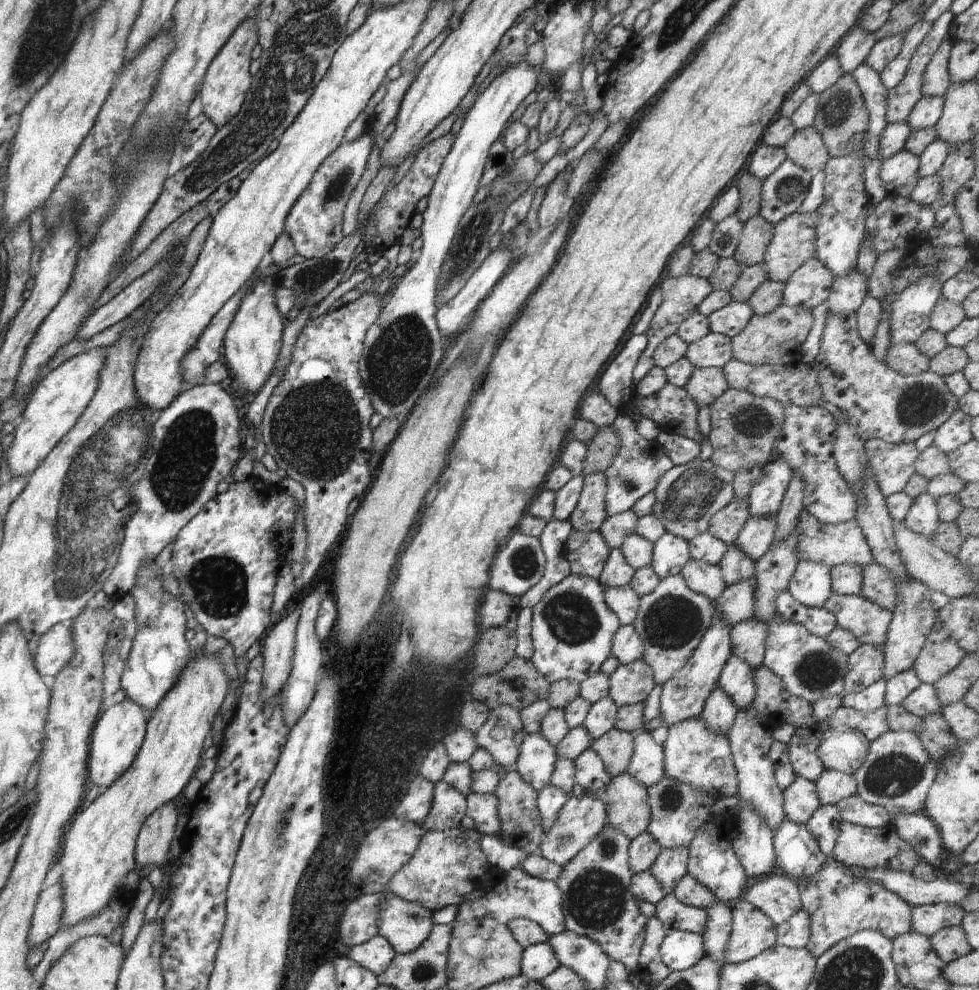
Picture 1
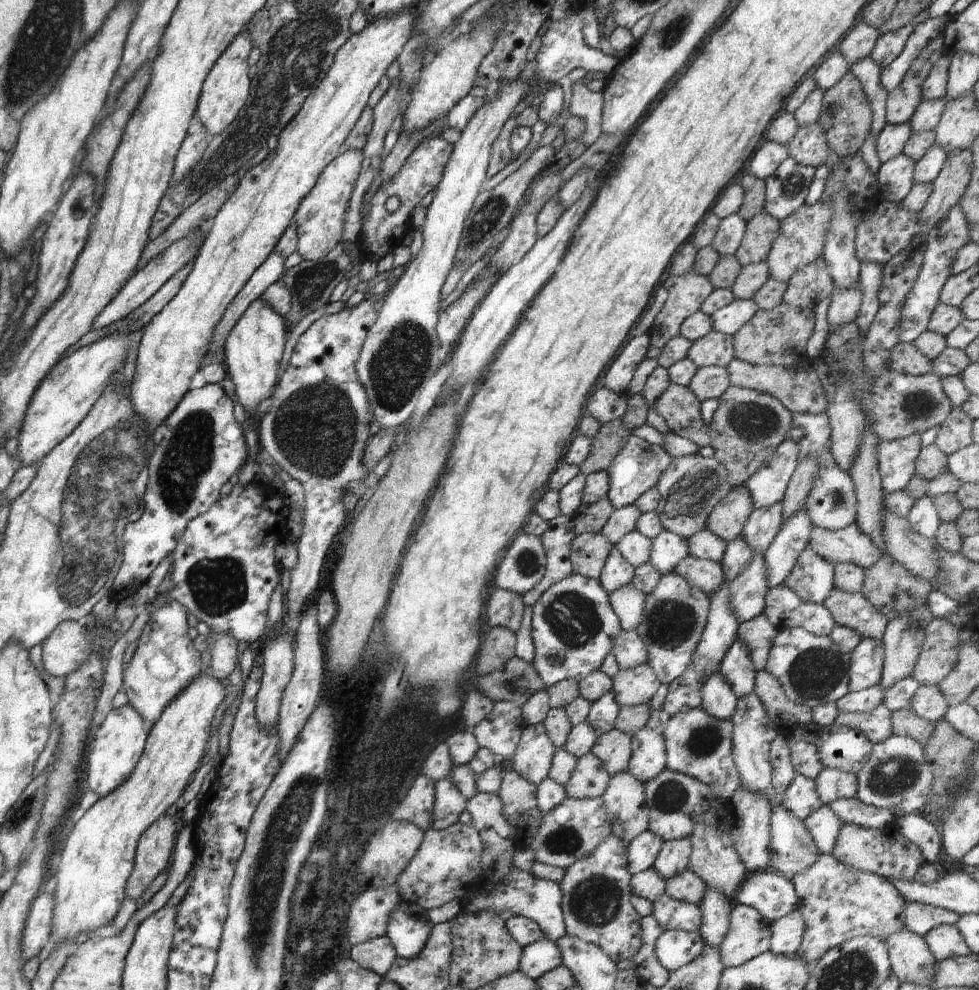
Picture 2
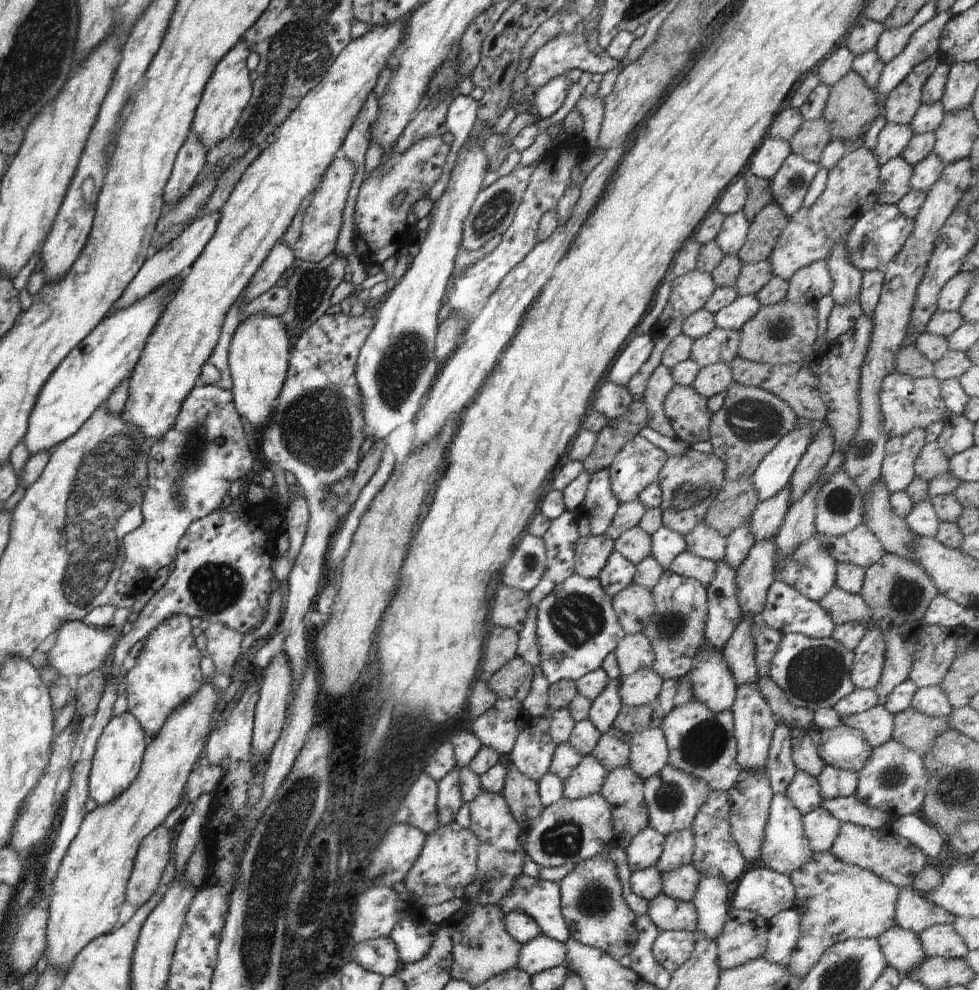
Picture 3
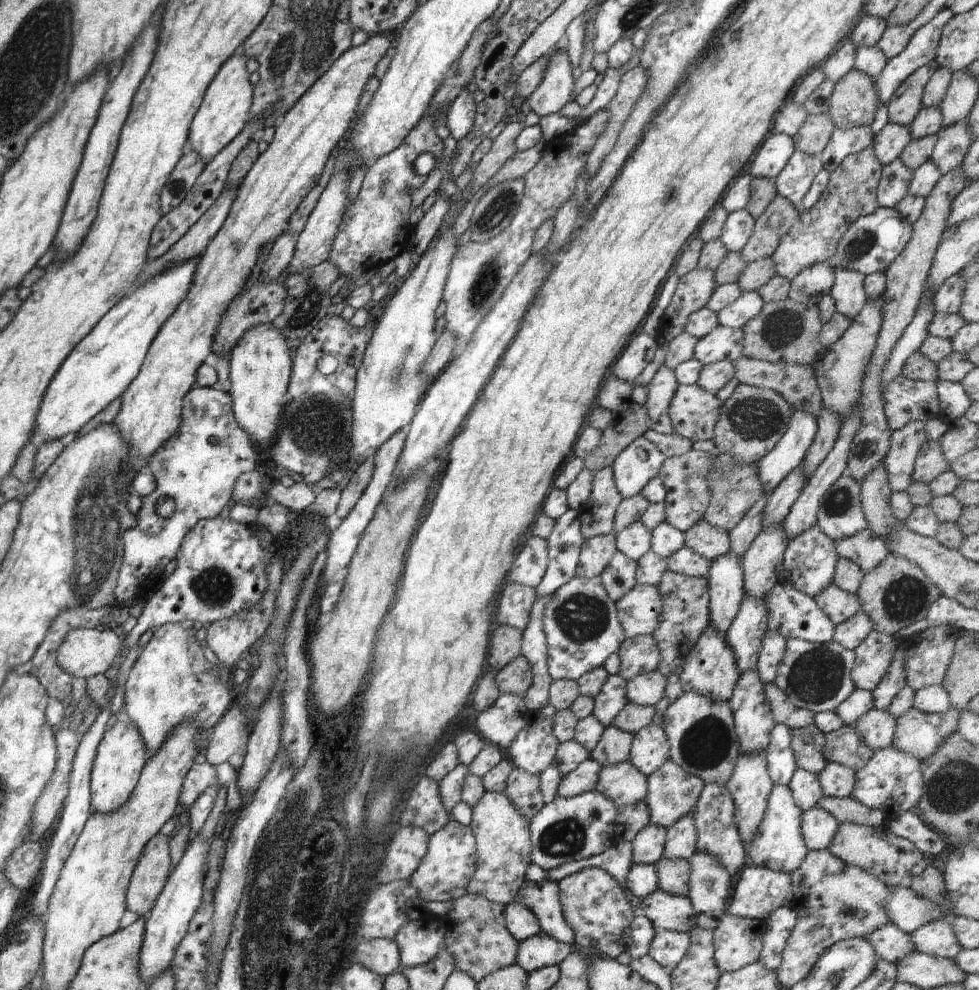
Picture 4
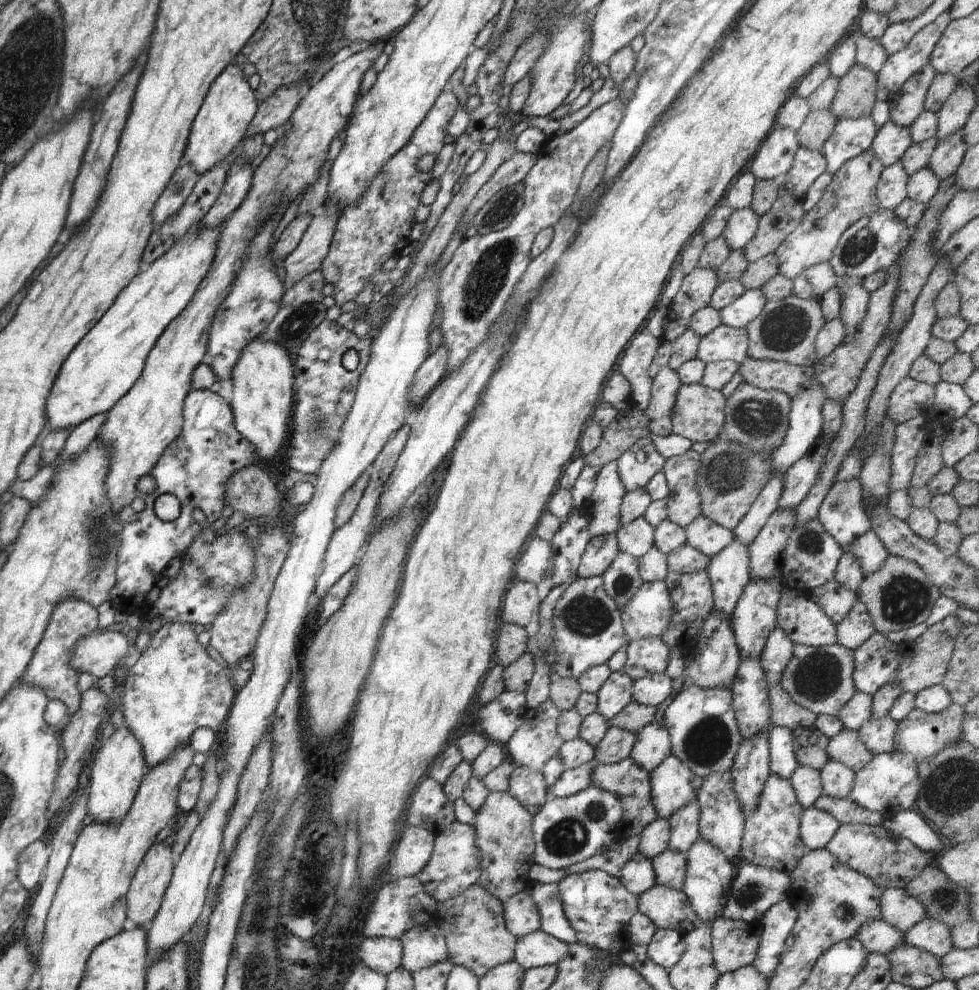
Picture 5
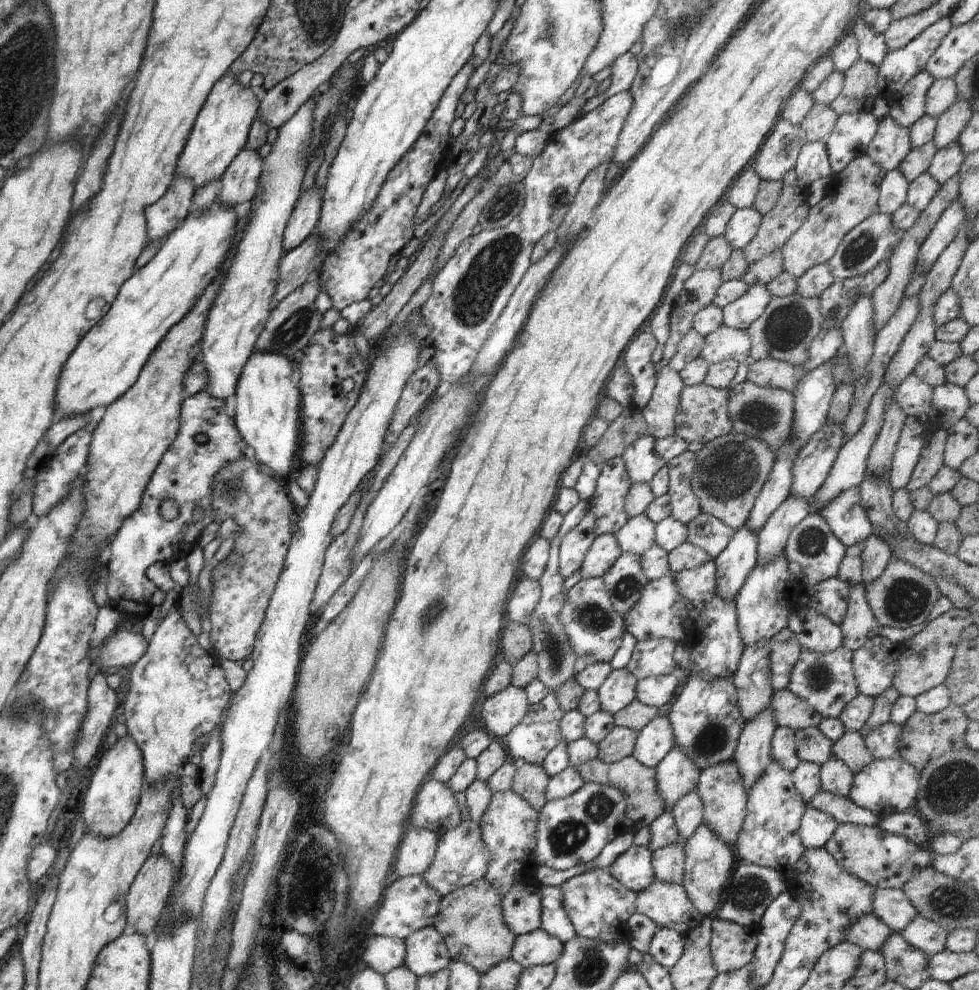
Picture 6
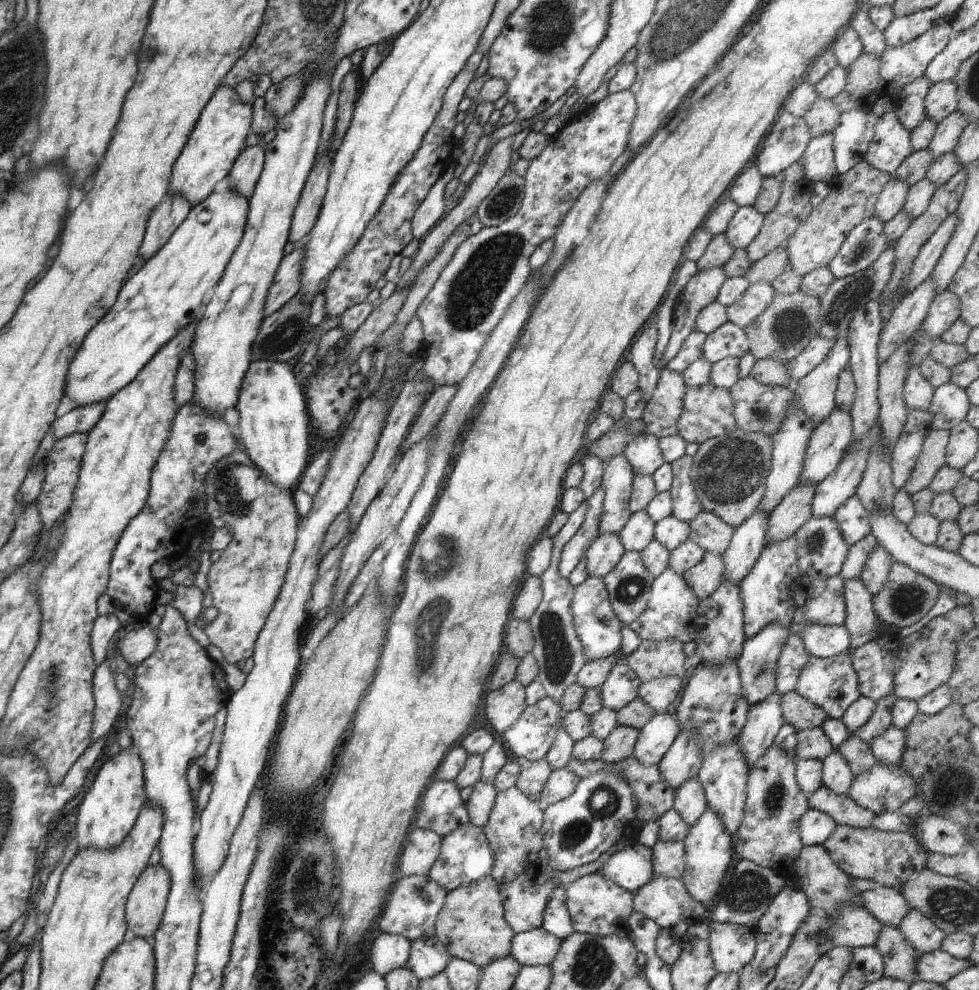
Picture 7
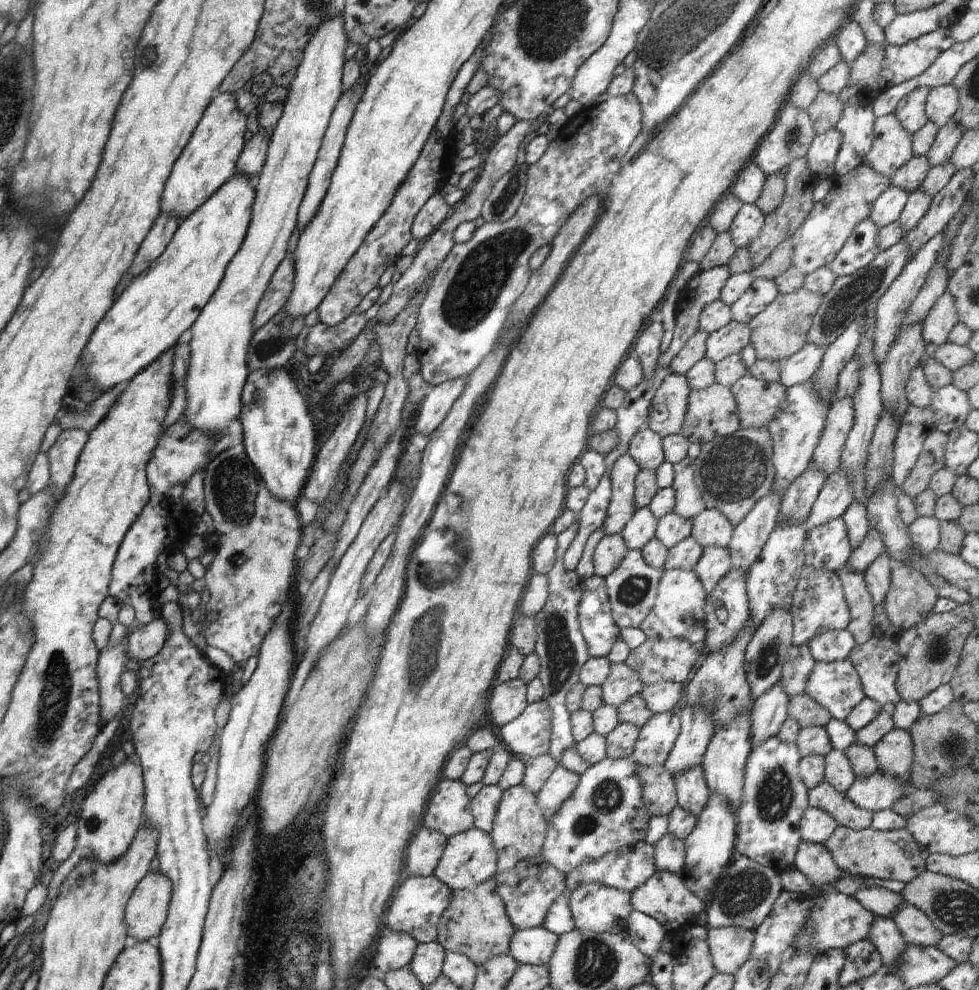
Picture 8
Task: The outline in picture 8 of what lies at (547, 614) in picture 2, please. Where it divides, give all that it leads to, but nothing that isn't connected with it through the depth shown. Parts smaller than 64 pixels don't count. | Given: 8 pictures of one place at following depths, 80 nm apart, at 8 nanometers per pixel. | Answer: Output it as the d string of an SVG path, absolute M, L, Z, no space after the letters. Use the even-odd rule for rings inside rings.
M593 575L581 582L582 595L577 607L578 623L589 657L606 657L621 635L614 623L605 578Z

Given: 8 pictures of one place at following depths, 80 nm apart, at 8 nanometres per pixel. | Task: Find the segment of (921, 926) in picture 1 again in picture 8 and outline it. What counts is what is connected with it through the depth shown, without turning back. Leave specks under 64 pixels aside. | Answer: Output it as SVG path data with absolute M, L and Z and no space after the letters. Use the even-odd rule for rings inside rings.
M871 885L862 886L853 898L860 902L875 918L881 917L894 920L895 915L905 906L905 901L901 894L897 894Z

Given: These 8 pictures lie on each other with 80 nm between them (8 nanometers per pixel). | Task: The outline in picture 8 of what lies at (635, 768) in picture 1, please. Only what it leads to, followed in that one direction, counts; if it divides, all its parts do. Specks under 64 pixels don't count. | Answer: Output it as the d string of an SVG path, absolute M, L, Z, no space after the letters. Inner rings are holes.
M671 711L654 713L640 728L632 760L646 767L664 765L681 732L681 718Z

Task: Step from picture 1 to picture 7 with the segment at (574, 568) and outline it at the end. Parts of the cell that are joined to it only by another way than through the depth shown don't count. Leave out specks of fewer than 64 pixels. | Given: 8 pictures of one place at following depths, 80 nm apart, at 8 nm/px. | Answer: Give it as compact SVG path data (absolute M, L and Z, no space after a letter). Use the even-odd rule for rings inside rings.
M602 534L588 548L586 572L589 577L604 578L616 568L625 554L624 546L617 535Z

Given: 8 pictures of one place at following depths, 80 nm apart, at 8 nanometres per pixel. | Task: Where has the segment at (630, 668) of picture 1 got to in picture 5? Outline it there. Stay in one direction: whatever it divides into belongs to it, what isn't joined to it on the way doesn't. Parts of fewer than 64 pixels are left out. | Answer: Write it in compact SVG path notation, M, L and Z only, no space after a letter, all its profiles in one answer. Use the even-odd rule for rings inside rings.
M654 674L634 681L632 699L642 705L657 707L671 695L672 678L668 674Z

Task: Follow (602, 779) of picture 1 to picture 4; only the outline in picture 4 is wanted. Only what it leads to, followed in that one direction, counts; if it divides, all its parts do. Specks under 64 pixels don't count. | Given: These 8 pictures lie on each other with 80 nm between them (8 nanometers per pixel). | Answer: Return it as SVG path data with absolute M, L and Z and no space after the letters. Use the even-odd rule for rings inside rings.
M591 758L582 762L578 768L563 775L560 786L556 790L558 797L574 797L596 789L598 774L602 767Z

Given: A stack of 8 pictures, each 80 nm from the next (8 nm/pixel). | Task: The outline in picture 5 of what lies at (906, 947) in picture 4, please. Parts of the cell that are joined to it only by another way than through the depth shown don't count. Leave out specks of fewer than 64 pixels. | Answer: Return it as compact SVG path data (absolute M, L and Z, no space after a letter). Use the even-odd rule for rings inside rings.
M882 919L866 922L858 934L854 934L854 940L858 940L869 953L882 954L886 958L896 946L905 942L904 933Z

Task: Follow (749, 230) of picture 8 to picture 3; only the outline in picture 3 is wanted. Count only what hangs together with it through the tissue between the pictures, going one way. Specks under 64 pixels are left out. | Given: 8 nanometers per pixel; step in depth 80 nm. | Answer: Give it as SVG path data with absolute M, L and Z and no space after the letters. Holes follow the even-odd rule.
M740 211L728 215L718 231L715 241L725 255L737 255L746 240L751 221Z

